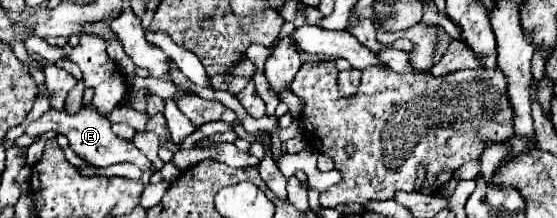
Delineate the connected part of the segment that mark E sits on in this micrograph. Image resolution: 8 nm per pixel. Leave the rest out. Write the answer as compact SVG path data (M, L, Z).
M50 108L38 120L34 120L32 124L28 124L26 134L28 136L40 136L40 134L50 132L50 130L54 130L56 134L64 134L68 138L68 142L70 142L70 148L80 158L84 158L88 164L92 164L92 166L110 166L110 164L130 162L130 164L136 164L140 170L150 170L152 168L150 160L130 140L124 140L124 138L112 134L110 120L104 118L104 116L100 116L96 110L82 108L80 112L70 114L66 108L64 110Z

